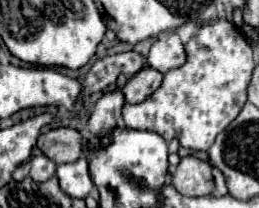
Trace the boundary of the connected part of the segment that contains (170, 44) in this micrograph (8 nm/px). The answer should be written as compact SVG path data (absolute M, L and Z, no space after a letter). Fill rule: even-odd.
M176 32L164 36L164 38L158 38L152 48L150 48L150 54L148 54L148 66L166 74L168 70L172 68L178 68L186 62L186 54L184 54L184 46L178 38Z

